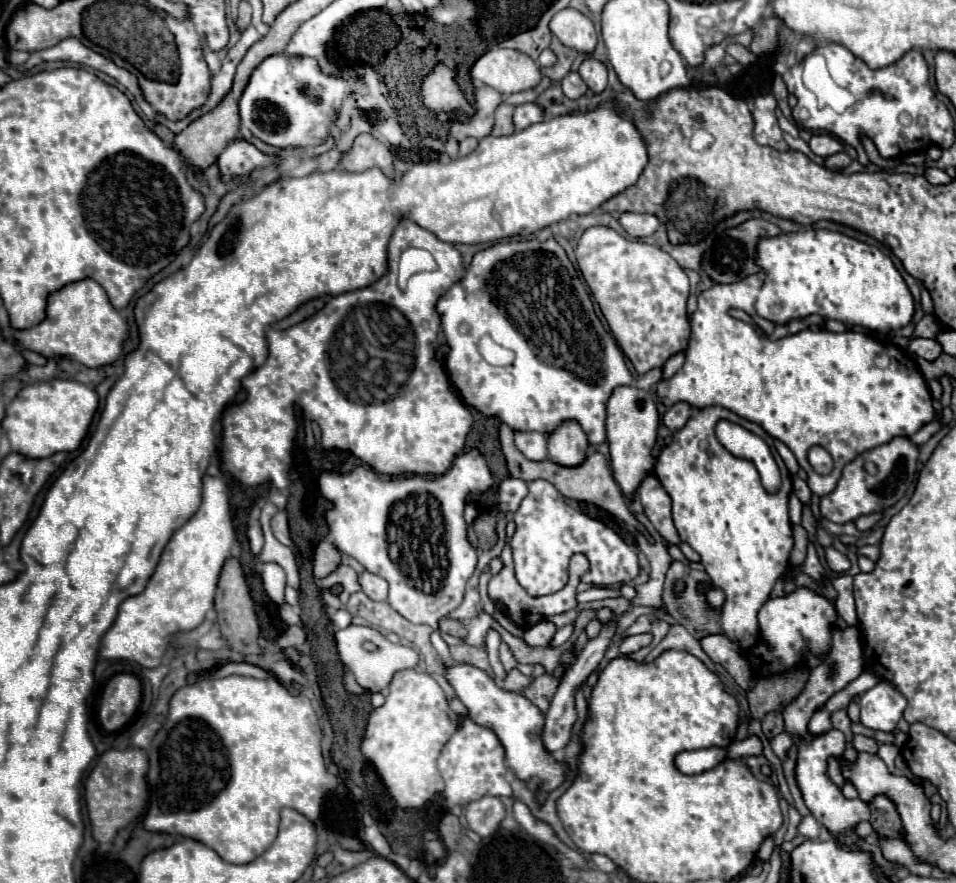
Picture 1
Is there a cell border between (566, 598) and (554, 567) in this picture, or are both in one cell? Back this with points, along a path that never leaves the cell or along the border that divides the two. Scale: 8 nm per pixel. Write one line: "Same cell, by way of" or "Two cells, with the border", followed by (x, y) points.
Two cells, with the border (536, 596), (545, 596), (553, 594), (554, 592), (561, 590), (569, 582), (571, 557), (574, 554), (578, 553)

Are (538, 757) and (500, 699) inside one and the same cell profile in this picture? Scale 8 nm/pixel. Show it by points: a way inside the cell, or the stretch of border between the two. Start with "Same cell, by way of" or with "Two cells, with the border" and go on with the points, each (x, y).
Same cell, by way of (537, 759), (509, 711)

